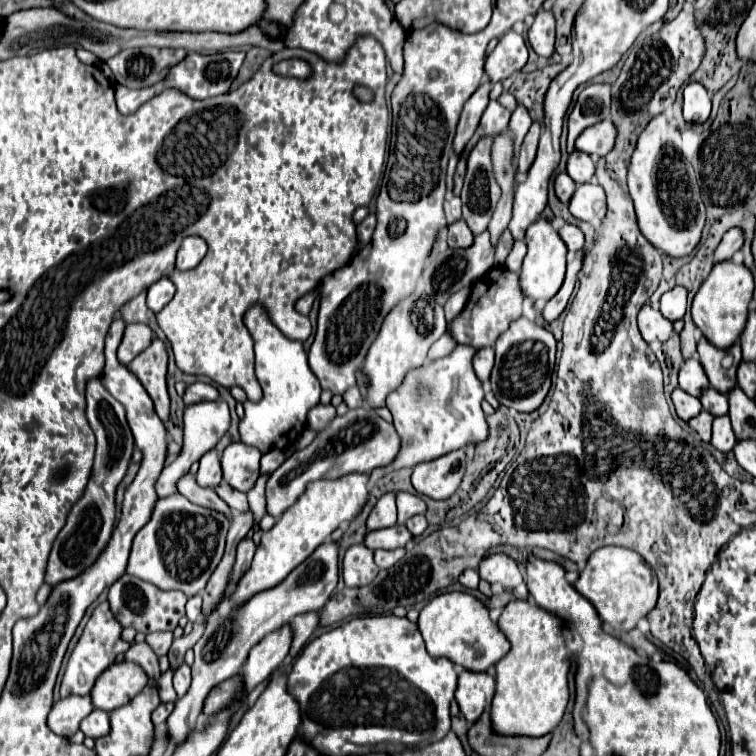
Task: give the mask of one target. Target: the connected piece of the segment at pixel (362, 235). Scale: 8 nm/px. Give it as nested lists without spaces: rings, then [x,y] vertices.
[[[371,212],[359,226],[357,226],[357,238],[359,238],[359,248],[367,246],[367,242],[371,242],[371,236],[373,236],[373,230],[375,230],[375,224],[377,224],[377,216]]]

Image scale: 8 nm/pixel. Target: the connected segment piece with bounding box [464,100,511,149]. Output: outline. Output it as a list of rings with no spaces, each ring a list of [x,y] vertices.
[[[491,100],[489,106],[485,108],[485,112],[483,112],[483,118],[481,118],[481,122],[479,122],[477,132],[473,134],[473,137],[464,149],[472,149],[477,143],[477,140],[483,138],[483,136],[497,134],[497,132],[505,130],[507,124],[509,124],[509,118],[511,118],[511,110],[507,110],[505,106],[501,106],[497,100]]]

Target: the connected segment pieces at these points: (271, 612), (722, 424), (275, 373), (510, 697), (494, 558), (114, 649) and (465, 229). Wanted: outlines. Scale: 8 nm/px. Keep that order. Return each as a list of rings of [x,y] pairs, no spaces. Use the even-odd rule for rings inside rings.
[[[329,540],[323,546],[319,546],[307,558],[307,562],[301,562],[279,586],[265,590],[263,594],[255,594],[255,598],[251,598],[239,610],[229,608],[225,604],[215,614],[215,618],[209,620],[203,636],[195,644],[195,648],[193,648],[195,650],[195,662],[191,666],[191,670],[193,670],[191,688],[183,698],[179,698],[175,702],[175,710],[171,712],[171,716],[165,722],[167,734],[171,738],[171,748],[177,748],[179,744],[183,744],[191,736],[191,732],[195,730],[197,720],[203,712],[203,704],[205,704],[205,698],[209,696],[209,692],[217,684],[221,684],[221,682],[225,682],[225,680],[229,680],[241,672],[243,664],[247,662],[249,650],[265,634],[287,624],[293,616],[309,612],[309,610],[319,610],[329,600],[337,582],[339,582],[339,542]]]
[[[727,416],[713,420],[713,438],[711,438],[711,444],[719,452],[731,452],[733,450],[735,434],[731,430],[731,422],[729,422]]]
[[[261,304],[249,306],[245,312],[245,326],[255,340],[255,374],[263,388],[263,398],[259,402],[245,402],[245,418],[239,424],[241,442],[249,446],[265,446],[265,452],[273,446],[285,450],[295,442],[295,438],[305,428],[307,412],[319,404],[321,386],[317,376],[311,372],[307,354],[301,342],[293,342],[283,336],[279,328],[271,322],[267,310]],[[283,362],[291,362],[285,366]]]
[[[513,600],[505,606],[497,626],[509,640],[511,650],[495,664],[497,692],[491,704],[493,732],[499,736],[547,736],[561,722],[569,702],[569,652],[561,634],[563,622],[527,600]]]
[[[491,554],[481,562],[479,576],[489,584],[501,584],[505,590],[513,590],[523,578],[515,560],[503,554]]]
[[[109,602],[99,604],[93,610],[93,616],[89,618],[89,622],[69,658],[69,664],[67,664],[63,682],[61,682],[61,698],[67,698],[71,694],[81,694],[81,696],[89,694],[91,688],[95,686],[95,680],[117,660],[119,654],[125,654],[127,650],[129,650],[129,644],[121,640],[121,626],[119,626],[119,622],[115,622],[115,618],[109,610]]]
[[[463,220],[453,222],[449,226],[447,242],[449,242],[451,248],[469,248],[473,244],[473,232],[469,230],[469,226]]]

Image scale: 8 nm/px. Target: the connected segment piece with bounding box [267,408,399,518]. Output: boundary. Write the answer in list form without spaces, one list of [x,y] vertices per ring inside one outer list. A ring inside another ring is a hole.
[[[367,408],[349,410],[345,416],[333,418],[307,448],[297,450],[271,474],[267,482],[267,514],[279,518],[291,504],[295,504],[309,482],[321,478],[337,480],[353,472],[369,474],[377,466],[387,466],[397,452],[399,434],[395,432],[393,424],[385,422],[377,412]]]

